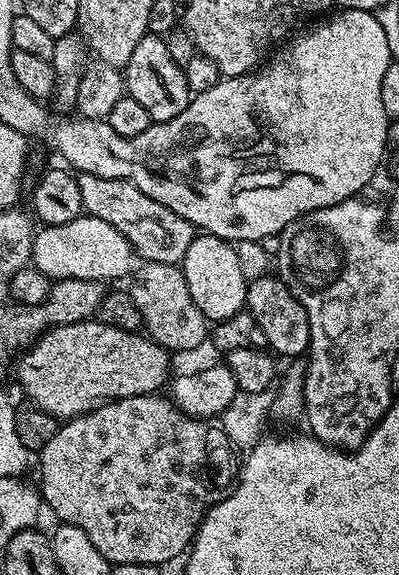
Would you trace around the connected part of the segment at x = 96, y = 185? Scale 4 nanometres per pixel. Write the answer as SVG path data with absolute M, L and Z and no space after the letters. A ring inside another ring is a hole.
M79 174L78 179L84 211L90 217L105 220L105 224L113 224L117 232L131 241L140 259L161 264L182 263L189 244L197 237L191 223L165 208L165 204L157 204L157 200L145 196L145 192L131 182L92 174Z

